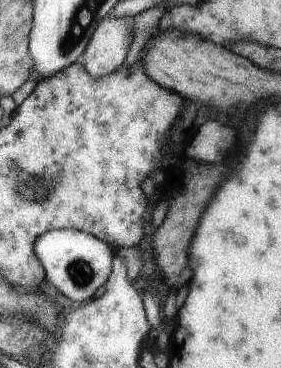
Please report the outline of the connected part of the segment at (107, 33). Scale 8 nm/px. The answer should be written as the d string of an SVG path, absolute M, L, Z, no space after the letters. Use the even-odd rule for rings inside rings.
M132 16L105 17L96 28L84 55L81 57L84 69L95 78L101 78L115 72L124 65L126 53L134 36L134 18Z

